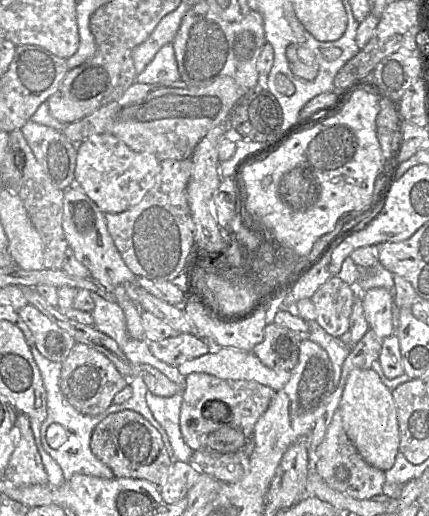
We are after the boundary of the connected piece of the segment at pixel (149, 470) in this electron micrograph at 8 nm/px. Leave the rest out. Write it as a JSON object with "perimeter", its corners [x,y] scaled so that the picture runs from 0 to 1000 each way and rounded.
{"perimeter":[[[284,795],[226,822],[210,851],[214,878],[249,901],[268,926],[343,930],[375,944],[399,915],[399,893],[371,837],[324,800]]]}

